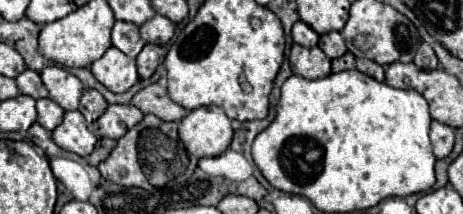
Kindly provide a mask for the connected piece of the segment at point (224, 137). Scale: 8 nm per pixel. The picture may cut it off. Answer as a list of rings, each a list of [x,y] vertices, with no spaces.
[[[219,106],[195,108],[179,122],[179,138],[187,152],[197,158],[219,156],[231,144],[231,120]]]

